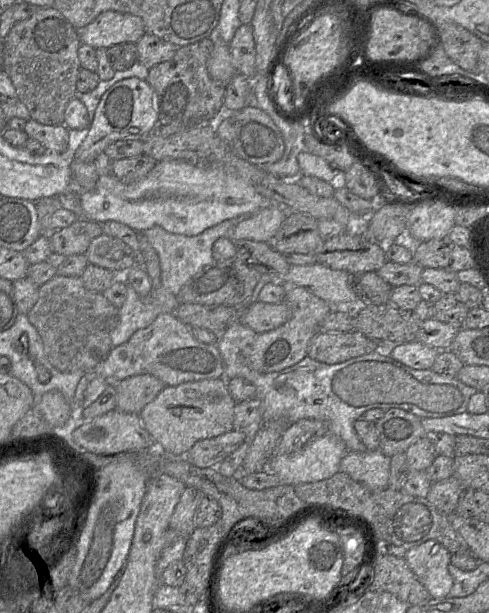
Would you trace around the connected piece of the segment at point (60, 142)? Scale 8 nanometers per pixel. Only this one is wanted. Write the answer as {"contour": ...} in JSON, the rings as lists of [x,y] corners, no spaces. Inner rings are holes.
{"contour":[[[28,119],[24,132],[39,141],[48,152],[65,153],[69,146],[69,129],[64,124],[44,125]]]}

